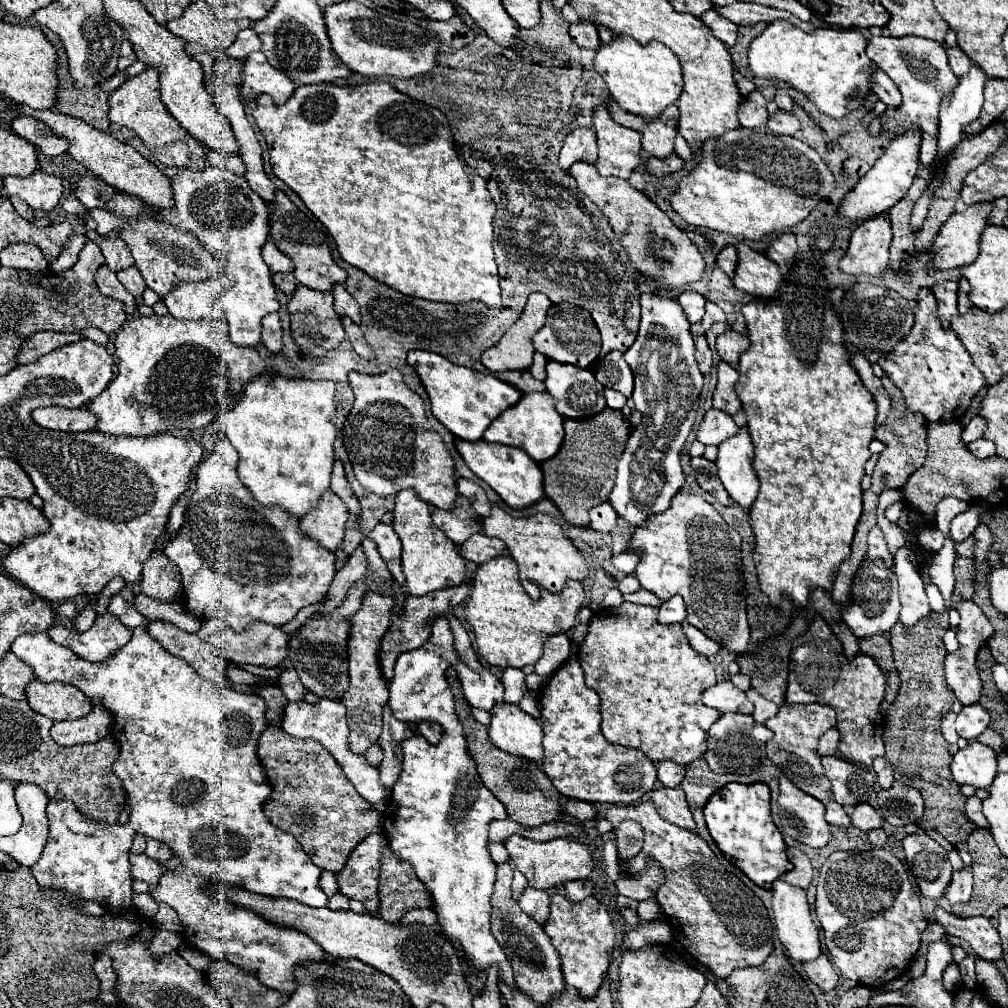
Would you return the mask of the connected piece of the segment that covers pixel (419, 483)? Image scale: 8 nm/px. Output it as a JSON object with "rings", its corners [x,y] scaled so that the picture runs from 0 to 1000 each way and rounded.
{"rings":[[[392,365],[372,373],[346,369],[346,381],[352,391],[352,401],[340,421],[340,442],[354,478],[376,492],[392,492],[408,484],[414,494],[432,504],[449,504],[453,494],[451,460],[438,433],[422,425],[424,415],[418,393],[402,383],[400,373]]]}

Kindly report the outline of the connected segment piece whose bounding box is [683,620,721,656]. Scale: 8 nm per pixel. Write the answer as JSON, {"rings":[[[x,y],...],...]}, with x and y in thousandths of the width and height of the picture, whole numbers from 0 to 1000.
{"rings":[[[682,615],[678,617],[678,627],[684,635],[684,639],[688,641],[688,645],[691,645],[693,649],[699,649],[699,651],[707,651],[715,645],[715,639],[711,639],[709,635],[701,633],[697,627],[693,627],[689,621],[686,621]]]}

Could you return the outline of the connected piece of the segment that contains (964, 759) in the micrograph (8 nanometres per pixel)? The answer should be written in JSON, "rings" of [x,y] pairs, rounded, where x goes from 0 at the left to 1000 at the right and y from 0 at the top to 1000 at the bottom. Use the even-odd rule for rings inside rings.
{"rings":[[[963,736],[959,742],[951,744],[945,750],[943,768],[951,778],[981,782],[989,768],[989,750],[981,740],[973,736]]]}

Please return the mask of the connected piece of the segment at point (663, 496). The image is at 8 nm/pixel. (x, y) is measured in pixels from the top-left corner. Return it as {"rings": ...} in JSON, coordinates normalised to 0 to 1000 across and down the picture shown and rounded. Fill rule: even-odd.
{"rings":[[[646,292],[636,294],[636,321],[632,337],[620,349],[620,357],[630,371],[630,387],[626,395],[630,405],[636,407],[638,417],[624,431],[604,498],[624,520],[636,522],[642,512],[662,506],[666,494],[680,478],[674,452],[689,421],[693,391],[697,385],[697,371],[689,357],[689,339],[680,310],[672,298]]]}

